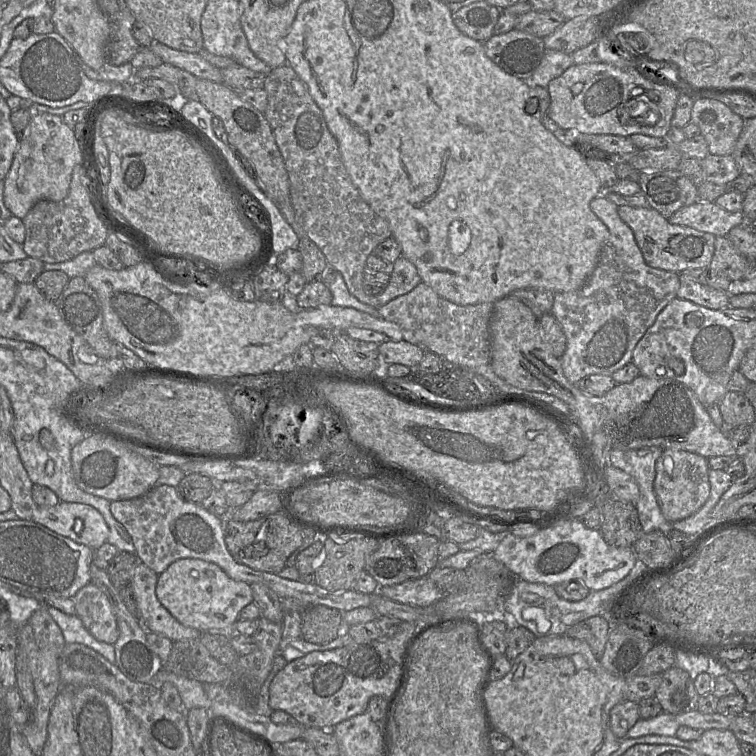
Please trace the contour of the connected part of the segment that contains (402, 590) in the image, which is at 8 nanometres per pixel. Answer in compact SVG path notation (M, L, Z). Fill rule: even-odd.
M427 577L406 580L391 586L380 586L376 594L414 607L433 606L444 597L444 592Z

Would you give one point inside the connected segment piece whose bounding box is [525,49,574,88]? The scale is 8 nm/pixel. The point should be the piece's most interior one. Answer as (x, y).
(553, 64)

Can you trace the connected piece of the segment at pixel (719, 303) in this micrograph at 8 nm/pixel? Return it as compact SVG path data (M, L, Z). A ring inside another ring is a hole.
M680 277L680 286L676 297L712 310L729 307L729 297L726 291L712 289L689 277Z

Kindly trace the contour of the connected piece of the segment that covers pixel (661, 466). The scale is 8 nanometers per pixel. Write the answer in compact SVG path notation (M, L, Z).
M663 449L656 461L654 492L664 517L671 523L685 519L698 511L710 495L707 458L688 451Z

